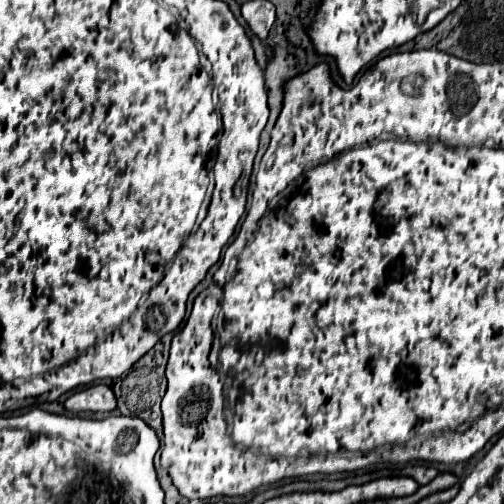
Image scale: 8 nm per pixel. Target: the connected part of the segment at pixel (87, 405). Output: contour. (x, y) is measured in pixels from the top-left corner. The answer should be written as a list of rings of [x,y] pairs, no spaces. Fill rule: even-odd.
[[[96,384],[82,392],[72,394],[64,402],[64,406],[66,410],[72,410],[72,412],[110,412],[116,408],[116,398],[110,386]]]

